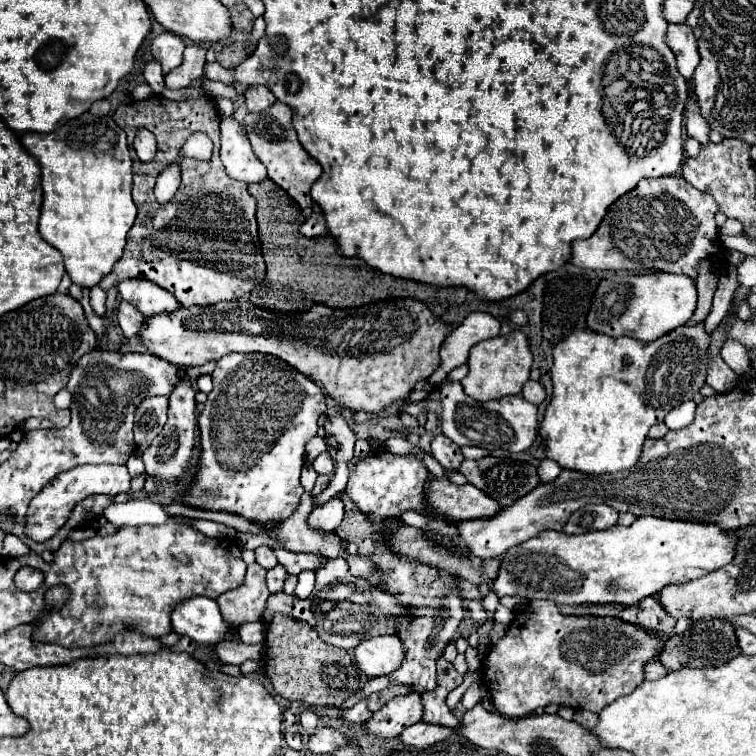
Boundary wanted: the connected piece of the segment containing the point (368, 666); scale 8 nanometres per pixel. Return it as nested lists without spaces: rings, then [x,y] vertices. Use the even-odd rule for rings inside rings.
[[[373,636],[353,648],[353,660],[367,676],[387,676],[403,662],[403,644],[397,636]]]

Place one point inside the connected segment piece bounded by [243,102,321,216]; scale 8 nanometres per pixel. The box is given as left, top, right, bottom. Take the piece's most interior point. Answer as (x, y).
(271, 134)

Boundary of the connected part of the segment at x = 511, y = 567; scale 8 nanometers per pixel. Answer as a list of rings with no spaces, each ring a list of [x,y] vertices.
[[[655,516],[637,518],[631,526],[615,524],[609,530],[595,530],[585,534],[565,534],[555,530],[545,530],[539,536],[509,548],[501,556],[499,576],[493,582],[493,592],[503,596],[523,596],[527,600],[545,598],[561,604],[623,604],[635,606],[647,596],[659,594],[669,584],[683,584],[705,576],[711,570],[717,570],[729,564],[737,550],[737,534],[723,530],[719,524],[701,524],[687,520],[667,520]]]

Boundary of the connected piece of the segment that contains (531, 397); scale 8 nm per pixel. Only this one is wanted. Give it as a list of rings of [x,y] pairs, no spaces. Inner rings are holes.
[[[529,380],[529,382],[525,384],[525,388],[523,388],[521,394],[523,394],[525,400],[529,400],[529,402],[533,402],[533,404],[537,404],[537,406],[547,398],[545,388],[543,388],[539,382],[535,382],[535,380]]]

